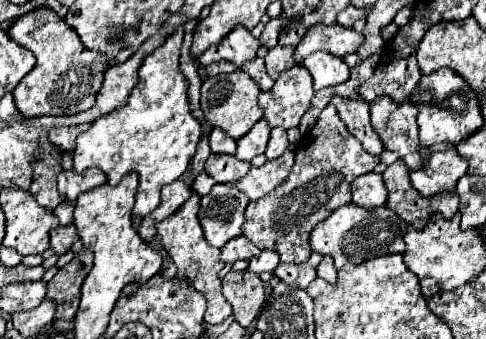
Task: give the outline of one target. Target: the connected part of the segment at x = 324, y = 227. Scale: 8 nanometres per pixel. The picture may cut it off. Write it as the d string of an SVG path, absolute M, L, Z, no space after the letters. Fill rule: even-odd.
M347 203L335 209L325 221L315 225L309 245L315 253L331 255L335 261L335 267L341 269L345 263L361 263L389 253L403 253L405 233L407 233L407 223L385 205L365 209L365 207L357 207L355 203Z

